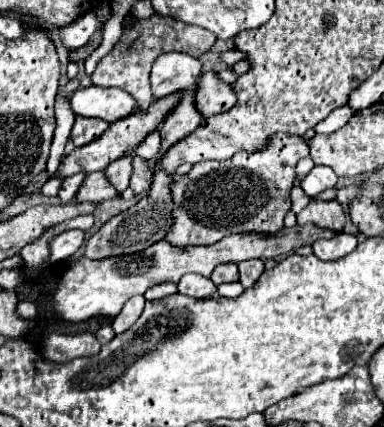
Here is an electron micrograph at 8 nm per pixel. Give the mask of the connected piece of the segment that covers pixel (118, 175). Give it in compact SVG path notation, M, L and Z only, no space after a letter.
M128 152L126 156L114 160L106 170L104 174L110 178L110 182L114 184L114 188L118 190L118 194L122 190L128 188L128 180L130 180L130 174L132 174L132 154Z

